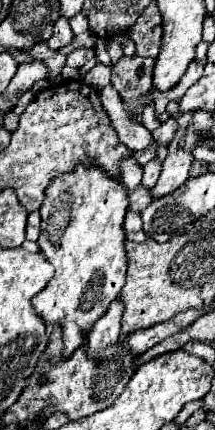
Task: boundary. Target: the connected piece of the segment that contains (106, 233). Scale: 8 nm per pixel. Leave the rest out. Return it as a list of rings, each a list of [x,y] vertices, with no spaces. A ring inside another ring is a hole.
[[[78,165],[70,173],[54,177],[46,187],[46,199],[40,207],[42,233],[38,245],[56,267],[56,275],[32,303],[48,325],[62,325],[66,357],[84,343],[86,331],[106,313],[110,301],[120,295],[126,283],[126,211],[128,191],[118,177],[108,175],[100,167]]]

